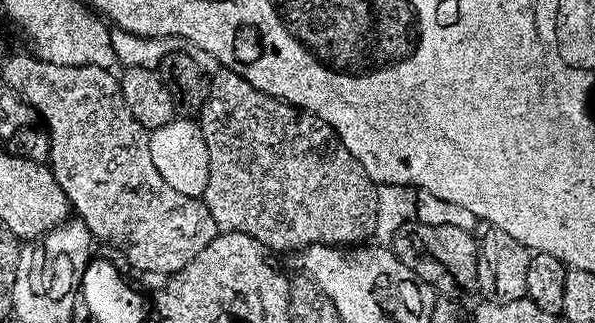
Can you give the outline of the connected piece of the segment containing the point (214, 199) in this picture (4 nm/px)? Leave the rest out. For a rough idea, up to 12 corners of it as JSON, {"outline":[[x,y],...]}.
{"outline":[[221,70],[198,123],[220,232],[356,246],[377,185],[333,128]]}

